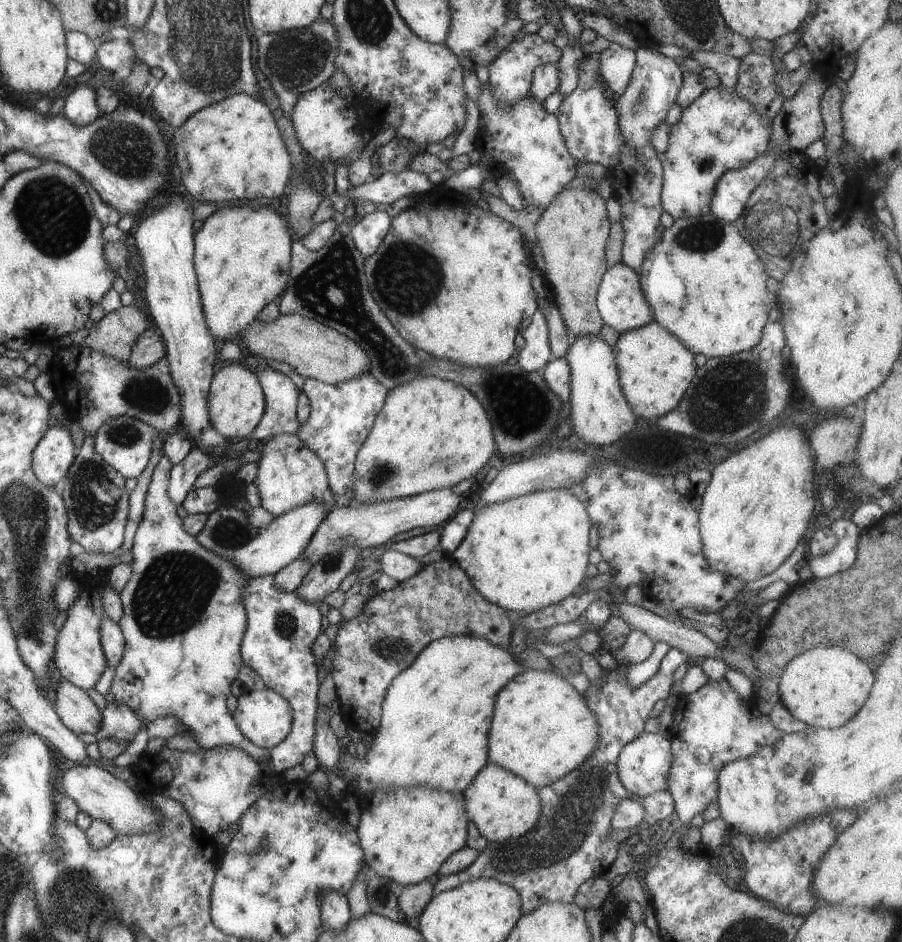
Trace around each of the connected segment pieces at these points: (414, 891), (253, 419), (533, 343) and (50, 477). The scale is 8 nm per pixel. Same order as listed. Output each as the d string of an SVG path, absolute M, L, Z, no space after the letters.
M427 879L400 887L398 907L404 914L406 922L413 922L419 918L433 894L435 893Z
M226 364L212 376L207 395L208 417L211 426L225 439L229 441L248 440L248 435L257 426L262 414L264 413L264 396L257 376L239 366L239 364Z
M537 308L522 326L521 334L525 345L517 354L516 365L525 372L533 372L544 367L550 360L547 321L542 310Z
M51 423L33 452L32 470L39 482L54 486L73 460L73 450L69 431Z

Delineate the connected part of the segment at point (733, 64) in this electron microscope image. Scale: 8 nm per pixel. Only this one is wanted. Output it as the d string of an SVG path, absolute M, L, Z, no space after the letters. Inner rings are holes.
M701 50L688 52L688 56L697 60L702 69L711 68L718 75L720 86L723 88L733 88L737 81L737 70L739 59L727 54L717 54L717 52L701 52Z

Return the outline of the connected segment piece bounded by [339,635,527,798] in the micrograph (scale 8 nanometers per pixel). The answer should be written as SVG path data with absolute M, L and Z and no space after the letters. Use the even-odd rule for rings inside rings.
M469 635L444 636L431 641L415 660L394 676L385 689L380 704L380 726L373 735L373 746L366 750L363 760L357 760L350 749L341 755L339 766L344 782L358 790L361 797L389 785L412 787L427 785L430 789L461 793L475 778L486 762L488 730L492 721L495 696L507 681L527 670L514 660L507 648L495 646L481 637Z

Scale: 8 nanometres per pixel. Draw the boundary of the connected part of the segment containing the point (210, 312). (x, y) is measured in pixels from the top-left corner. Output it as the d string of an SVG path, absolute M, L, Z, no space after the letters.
M257 202L239 203L233 208L220 207L215 210L204 219L194 234L193 264L201 308L207 328L218 344L225 340L236 341L238 332L287 286L287 277L290 276L291 237L286 224L287 219L269 205L260 206Z

